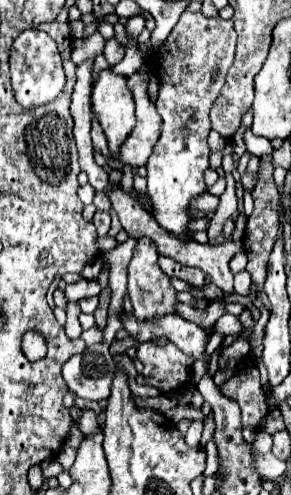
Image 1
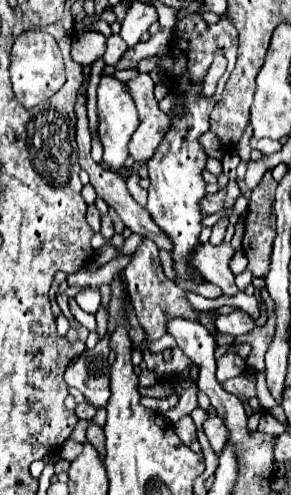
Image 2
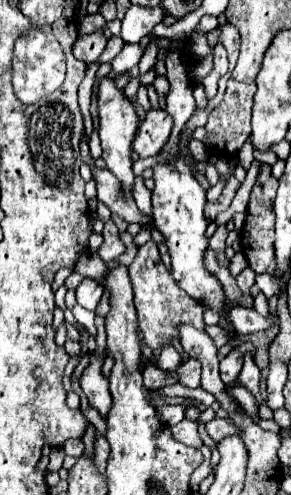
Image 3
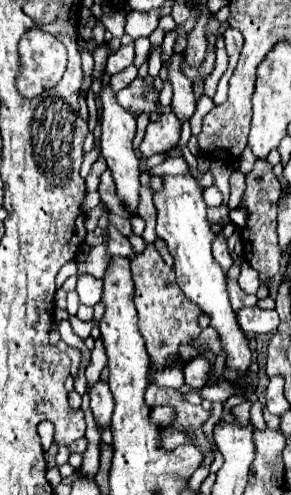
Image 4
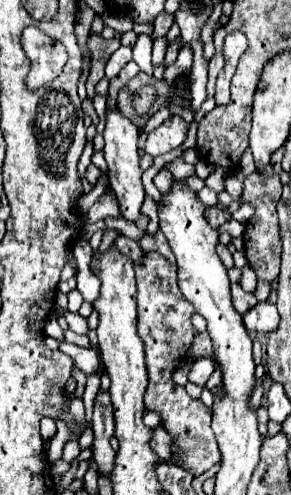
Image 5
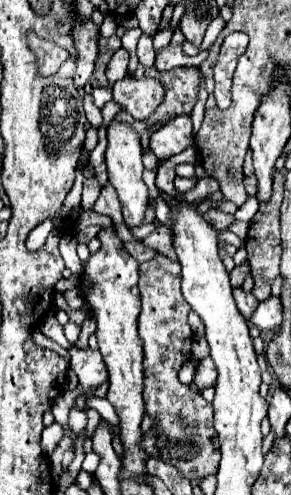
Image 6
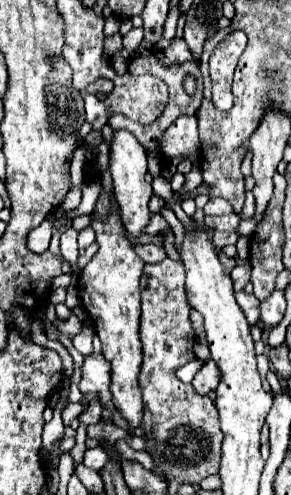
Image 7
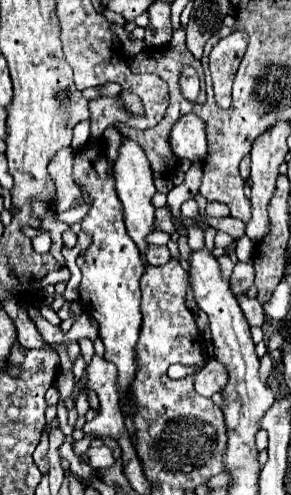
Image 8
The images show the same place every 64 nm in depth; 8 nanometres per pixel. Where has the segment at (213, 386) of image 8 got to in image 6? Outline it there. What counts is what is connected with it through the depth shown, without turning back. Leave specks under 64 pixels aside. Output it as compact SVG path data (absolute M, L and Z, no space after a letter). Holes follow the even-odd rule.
M204 358L200 360L198 368L196 368L196 374L194 374L194 384L198 386L198 390L206 390L206 388L212 388L216 384L216 366L212 364L212 358Z

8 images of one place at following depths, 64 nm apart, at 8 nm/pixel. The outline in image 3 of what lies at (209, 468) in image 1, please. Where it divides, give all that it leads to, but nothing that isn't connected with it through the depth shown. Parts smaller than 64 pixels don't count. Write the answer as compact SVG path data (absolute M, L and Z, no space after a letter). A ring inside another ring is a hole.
M216 416L214 420L210 420L210 422L206 424L206 430L208 430L208 434L214 438L214 442L218 442L220 436L224 438L224 436L236 432L236 428L234 428L228 420L224 420L224 418L220 418L220 416Z

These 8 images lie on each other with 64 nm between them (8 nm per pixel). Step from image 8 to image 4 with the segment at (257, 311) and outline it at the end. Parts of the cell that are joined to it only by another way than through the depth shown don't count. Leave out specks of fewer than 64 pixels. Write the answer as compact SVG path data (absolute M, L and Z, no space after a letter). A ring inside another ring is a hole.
M228 280L228 294L230 294L230 302L232 302L232 308L238 312L240 308L246 308L246 306L256 306L258 298L256 296L248 296L236 280Z

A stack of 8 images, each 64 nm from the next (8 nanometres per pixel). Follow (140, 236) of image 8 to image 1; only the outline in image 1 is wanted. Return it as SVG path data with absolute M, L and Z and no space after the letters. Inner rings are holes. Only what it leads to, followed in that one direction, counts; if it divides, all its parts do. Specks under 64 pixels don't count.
M102 70L92 92L92 110L108 140L110 158L118 162L120 144L136 126L134 100L126 86L126 78L110 70Z

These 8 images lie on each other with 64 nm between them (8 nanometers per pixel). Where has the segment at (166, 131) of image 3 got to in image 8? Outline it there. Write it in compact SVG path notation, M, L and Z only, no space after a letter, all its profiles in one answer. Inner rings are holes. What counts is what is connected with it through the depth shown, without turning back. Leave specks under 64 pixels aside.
M194 112L182 116L170 132L170 142L172 142L172 152L178 158L186 158L194 164L202 162L208 152L204 120L200 120Z

